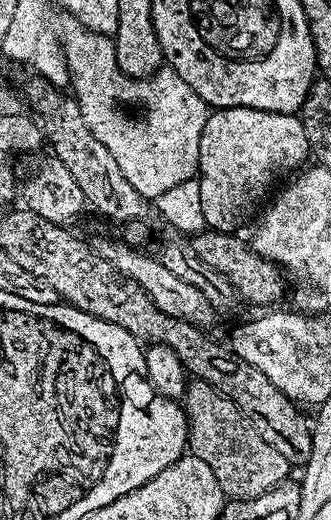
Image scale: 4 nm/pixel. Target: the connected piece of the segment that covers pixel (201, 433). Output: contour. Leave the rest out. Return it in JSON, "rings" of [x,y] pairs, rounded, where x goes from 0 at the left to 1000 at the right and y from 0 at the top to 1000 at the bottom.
{"rings":[[[592,727],[574,729],[553,763],[553,783],[559,804],[571,810],[568,867],[637,896],[637,912],[650,912],[650,927],[662,927],[683,956],[710,962],[782,958],[782,950],[819,942],[870,917],[861,913],[879,908],[879,894],[867,881],[855,881],[831,858],[807,858],[731,792],[634,738]]]}

